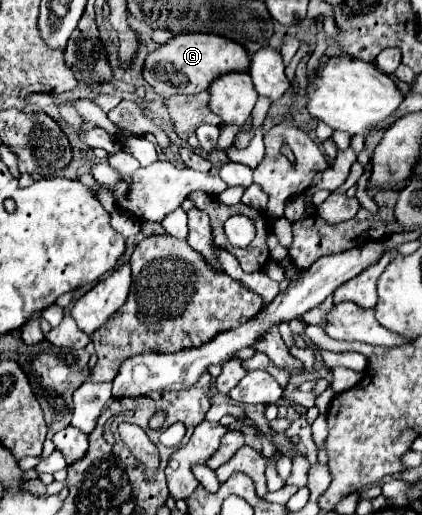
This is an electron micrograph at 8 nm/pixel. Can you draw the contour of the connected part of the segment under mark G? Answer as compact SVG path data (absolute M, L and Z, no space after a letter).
M179 34L147 54L143 64L143 80L163 98L175 94L197 94L207 90L209 84L221 74L231 70L247 70L249 62L251 58L247 50L237 42L225 40L217 34Z

